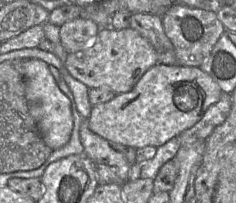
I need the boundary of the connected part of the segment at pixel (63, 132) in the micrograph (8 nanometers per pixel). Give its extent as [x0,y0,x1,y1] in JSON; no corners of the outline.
[22,59,74,150]

